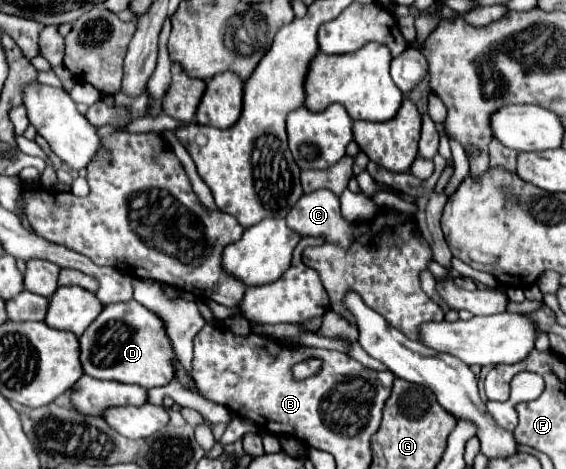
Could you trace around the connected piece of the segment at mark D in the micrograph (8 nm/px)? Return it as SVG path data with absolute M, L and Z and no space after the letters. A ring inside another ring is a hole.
M135 300L107 304L83 332L83 336L79 338L79 346L83 372L97 380L115 380L123 384L153 388L165 386L169 380L173 380L175 374L171 364L171 358L175 354L165 334L163 322Z

